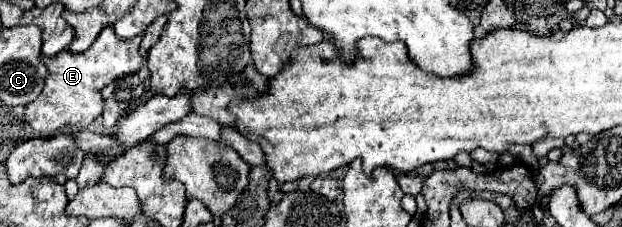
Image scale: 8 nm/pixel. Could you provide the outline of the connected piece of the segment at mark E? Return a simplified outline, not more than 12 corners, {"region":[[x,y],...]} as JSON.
{"region":[[109,25],[85,53],[43,57],[49,77],[25,107],[41,137],[91,125],[101,89],[139,73],[143,35]]}

